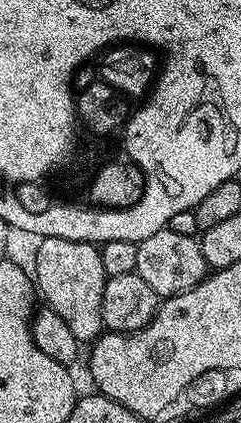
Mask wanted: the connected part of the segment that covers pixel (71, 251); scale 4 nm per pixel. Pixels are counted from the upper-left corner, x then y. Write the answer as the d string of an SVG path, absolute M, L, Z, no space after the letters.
M42 236L36 241L36 252L31 257L31 276L35 281L36 291L41 296L44 303L51 310L55 310L55 314L59 314L59 318L63 318L63 322L67 322L67 327L71 329L71 334L75 334L78 342L92 342L101 335L105 328L103 322L103 286L107 279L103 270L103 258L101 257L101 249L96 244L88 244L87 242L75 242L71 238L51 238L50 236Z

